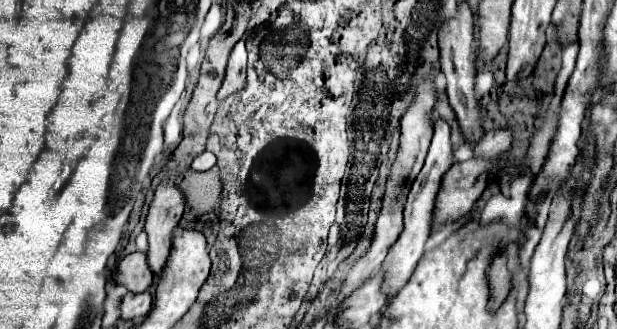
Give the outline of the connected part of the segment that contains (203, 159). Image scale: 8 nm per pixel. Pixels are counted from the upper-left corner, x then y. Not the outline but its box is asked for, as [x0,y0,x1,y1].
[192,151,216,171]

